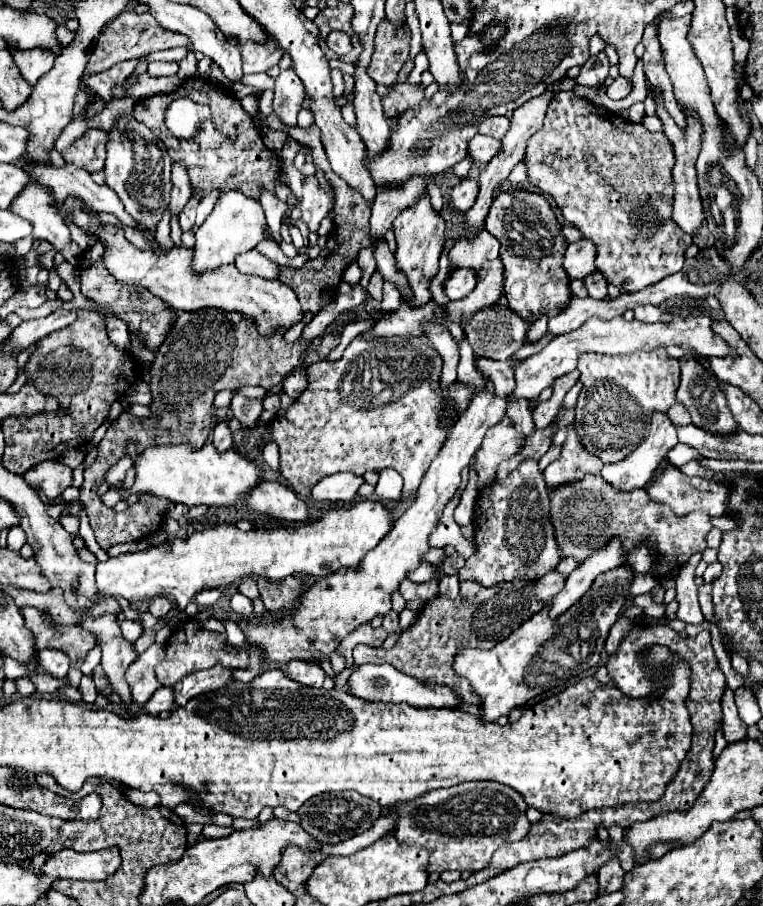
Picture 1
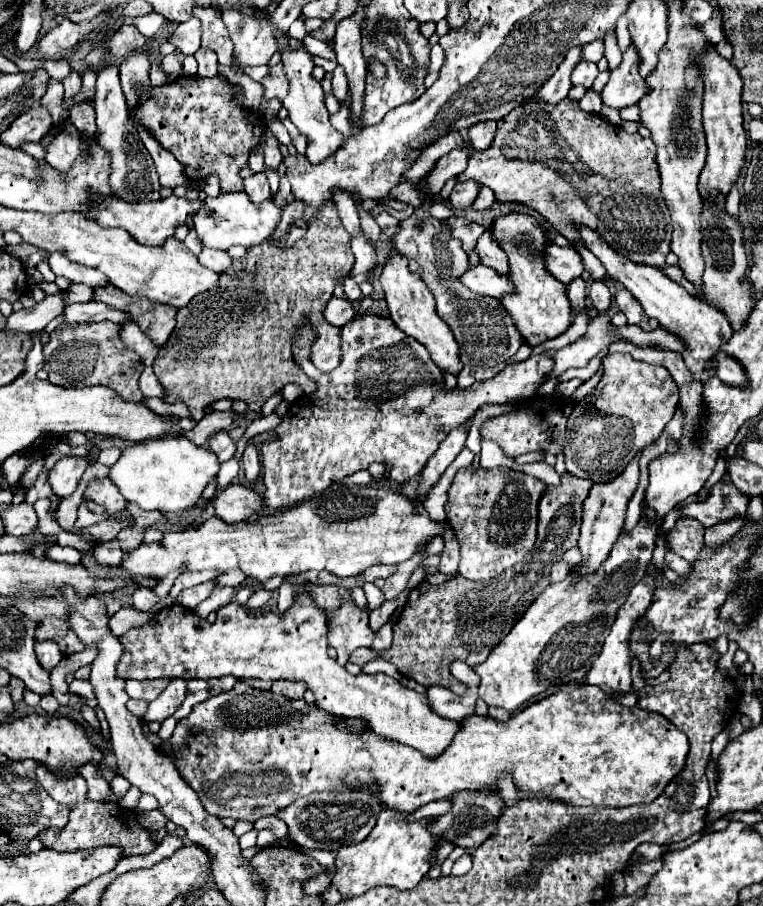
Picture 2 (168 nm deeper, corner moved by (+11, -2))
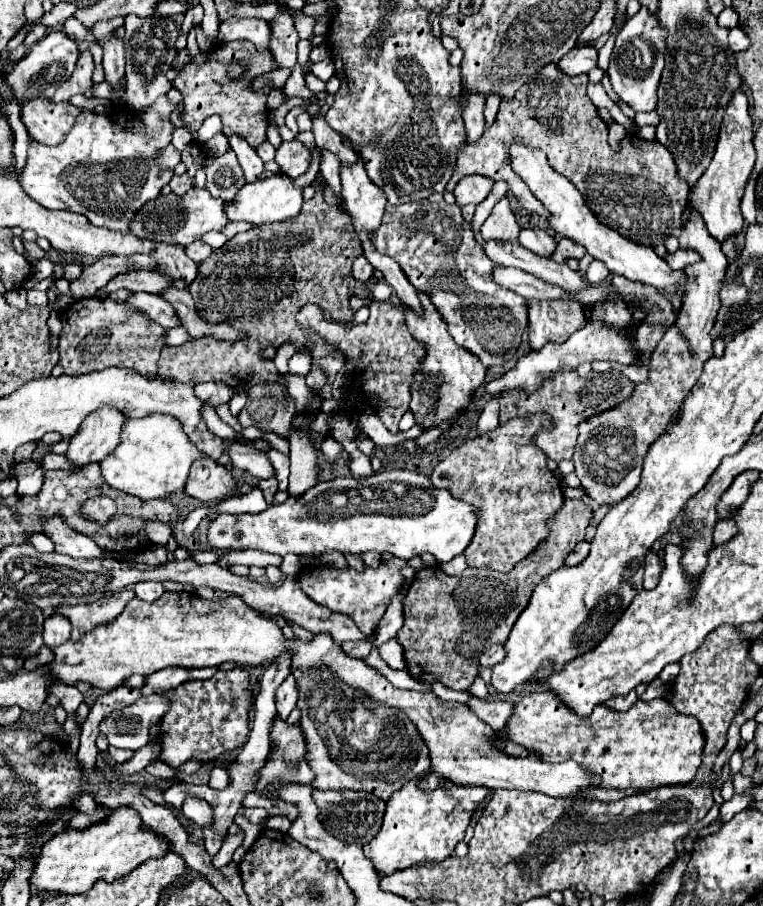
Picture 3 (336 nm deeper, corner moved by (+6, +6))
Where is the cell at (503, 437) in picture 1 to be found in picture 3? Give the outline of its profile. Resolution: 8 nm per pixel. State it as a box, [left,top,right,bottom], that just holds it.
[499,366,635,462]

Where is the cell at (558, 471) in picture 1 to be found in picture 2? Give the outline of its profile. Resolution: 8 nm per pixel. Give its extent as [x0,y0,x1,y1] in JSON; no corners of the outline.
[350,472,590,686]

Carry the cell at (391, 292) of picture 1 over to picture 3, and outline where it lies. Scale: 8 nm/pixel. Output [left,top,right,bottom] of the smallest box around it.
[311,114,357,164]

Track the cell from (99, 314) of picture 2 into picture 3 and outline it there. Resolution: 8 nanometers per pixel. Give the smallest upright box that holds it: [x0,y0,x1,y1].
[127,292,181,328]

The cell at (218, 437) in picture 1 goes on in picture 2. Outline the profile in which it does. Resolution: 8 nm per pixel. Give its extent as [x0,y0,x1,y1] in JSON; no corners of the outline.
[208,430,236,462]

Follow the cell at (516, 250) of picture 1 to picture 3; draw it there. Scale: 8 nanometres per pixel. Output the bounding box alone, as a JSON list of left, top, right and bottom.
[529,302,585,350]

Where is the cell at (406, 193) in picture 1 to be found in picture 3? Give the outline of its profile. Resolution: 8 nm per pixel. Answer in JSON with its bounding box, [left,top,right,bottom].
[463,92,485,142]

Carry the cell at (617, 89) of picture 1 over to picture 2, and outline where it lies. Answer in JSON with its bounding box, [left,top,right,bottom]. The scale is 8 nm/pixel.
[602,54,648,108]

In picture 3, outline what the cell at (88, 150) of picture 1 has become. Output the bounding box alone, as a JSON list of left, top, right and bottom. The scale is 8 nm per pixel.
[21,98,81,146]

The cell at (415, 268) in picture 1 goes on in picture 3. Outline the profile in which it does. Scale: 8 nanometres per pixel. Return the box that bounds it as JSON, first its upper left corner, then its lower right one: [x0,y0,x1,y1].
[405,294,487,428]

